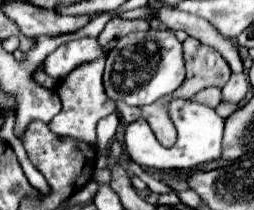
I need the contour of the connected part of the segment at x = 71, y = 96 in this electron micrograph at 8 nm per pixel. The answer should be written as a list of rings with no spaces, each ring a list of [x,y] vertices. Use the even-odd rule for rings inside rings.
[[[95,60],[95,62],[83,64],[59,82],[57,94],[63,102],[63,110],[49,122],[49,128],[55,134],[73,136],[73,138],[85,140],[87,144],[95,146],[95,126],[97,126],[97,122],[115,112],[115,102],[105,96],[105,88],[103,88],[103,80],[101,80],[103,66],[105,66],[105,60]]]

